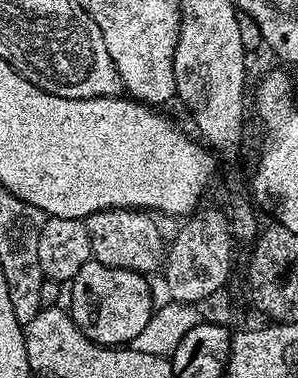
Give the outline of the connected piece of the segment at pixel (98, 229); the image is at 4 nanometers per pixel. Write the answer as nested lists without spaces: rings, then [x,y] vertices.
[[[104,209],[84,218],[87,239],[91,239],[92,260],[146,275],[158,272],[165,259],[167,241],[161,238],[161,229],[152,219],[148,212],[139,209]]]

